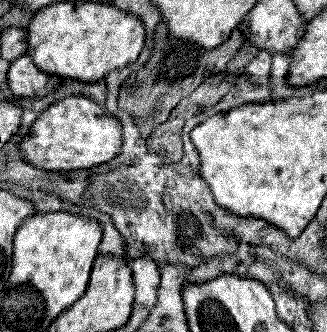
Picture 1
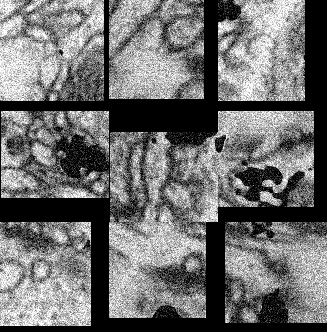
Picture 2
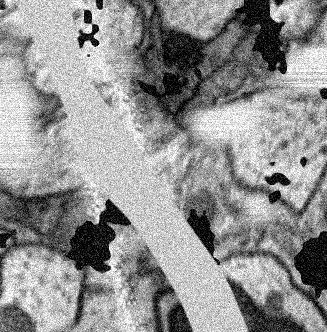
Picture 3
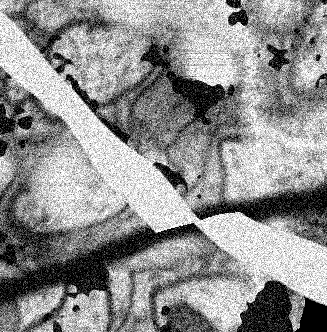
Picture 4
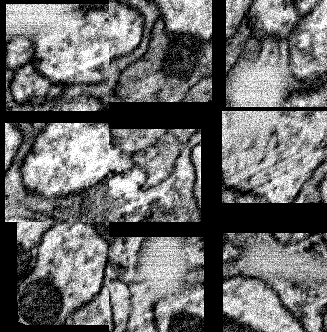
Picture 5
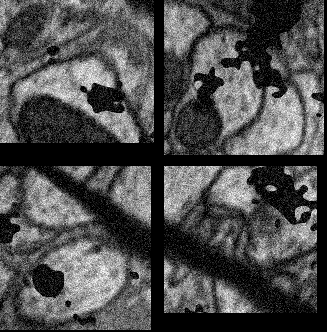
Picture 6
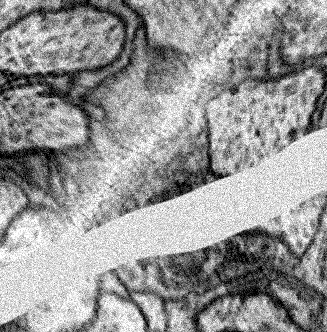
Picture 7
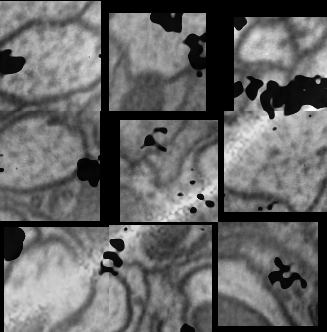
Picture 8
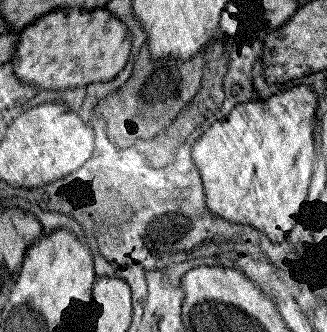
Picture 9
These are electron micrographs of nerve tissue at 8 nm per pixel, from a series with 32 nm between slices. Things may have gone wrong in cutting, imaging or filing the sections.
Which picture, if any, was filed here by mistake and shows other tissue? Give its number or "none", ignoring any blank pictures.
2

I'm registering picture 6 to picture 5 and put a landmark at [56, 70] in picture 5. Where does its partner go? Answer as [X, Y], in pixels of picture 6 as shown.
[48, 214]

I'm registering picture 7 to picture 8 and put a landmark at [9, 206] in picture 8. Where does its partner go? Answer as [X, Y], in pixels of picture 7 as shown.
[0, 175]

